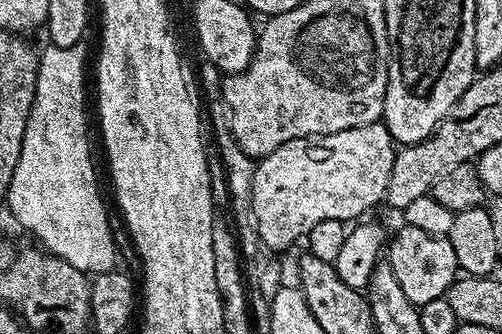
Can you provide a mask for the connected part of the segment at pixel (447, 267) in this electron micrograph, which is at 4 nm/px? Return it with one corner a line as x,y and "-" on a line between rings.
398,225
397,235
387,242
387,261
395,272
395,280
403,284
403,292
407,292
407,300
420,307
431,304
431,300
446,297
451,284
459,277
459,267
455,260
455,248
451,248
448,237
436,238
420,228

